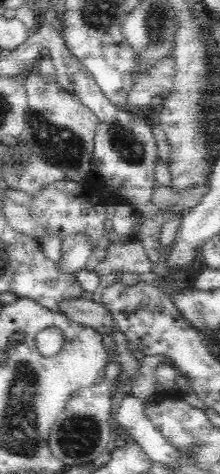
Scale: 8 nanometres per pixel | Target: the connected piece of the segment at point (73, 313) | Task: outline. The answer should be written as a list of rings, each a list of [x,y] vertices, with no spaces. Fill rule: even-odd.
[[[80,297],[72,300],[61,300],[58,303],[58,308],[72,322],[77,322],[85,328],[92,328],[102,336],[110,336],[116,329],[110,313],[96,297],[91,300],[84,300]]]

